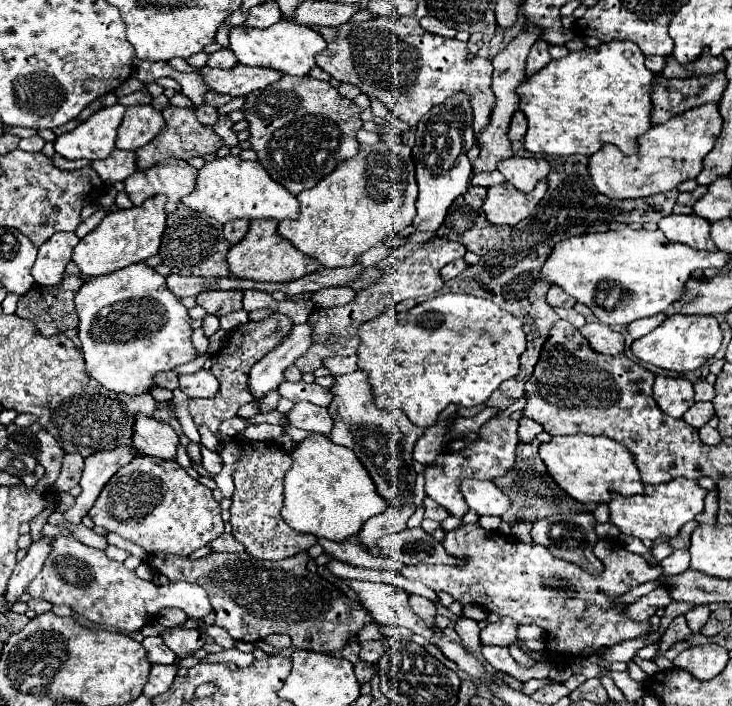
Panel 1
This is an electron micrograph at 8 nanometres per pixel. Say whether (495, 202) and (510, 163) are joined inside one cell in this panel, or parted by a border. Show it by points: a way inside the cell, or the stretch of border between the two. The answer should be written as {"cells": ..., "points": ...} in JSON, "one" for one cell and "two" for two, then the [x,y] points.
{"cells":"two","points":[[506,183],[513,185],[514,189],[517,189],[519,192],[529,193],[531,192],[531,190],[535,189],[535,186],[542,179],[547,179]]}

